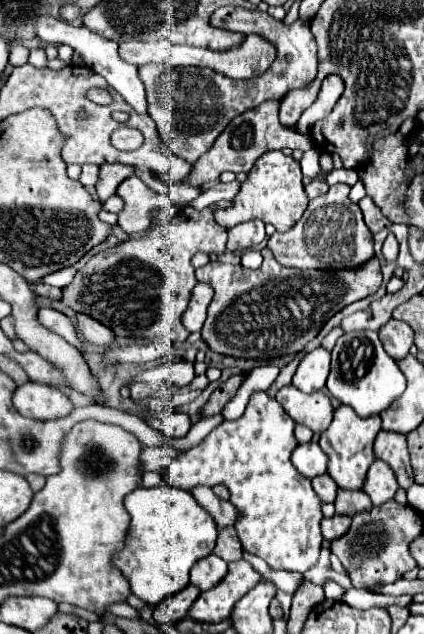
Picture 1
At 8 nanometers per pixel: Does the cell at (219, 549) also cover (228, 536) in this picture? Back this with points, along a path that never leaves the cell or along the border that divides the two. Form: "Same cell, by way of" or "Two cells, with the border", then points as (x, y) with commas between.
Same cell, by way of (221, 542)

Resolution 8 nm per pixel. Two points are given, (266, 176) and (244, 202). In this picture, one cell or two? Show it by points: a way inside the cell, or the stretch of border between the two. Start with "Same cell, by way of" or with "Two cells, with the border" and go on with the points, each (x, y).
Same cell, by way of (254, 191)

